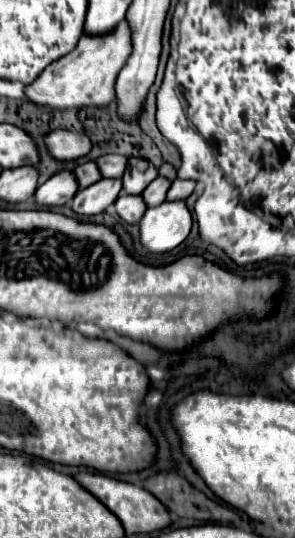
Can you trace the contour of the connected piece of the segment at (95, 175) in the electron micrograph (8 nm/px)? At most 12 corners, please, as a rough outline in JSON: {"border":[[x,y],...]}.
{"border":[[90,162],[76,168],[80,188],[102,180],[98,164]]}

